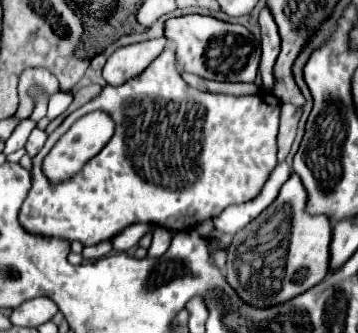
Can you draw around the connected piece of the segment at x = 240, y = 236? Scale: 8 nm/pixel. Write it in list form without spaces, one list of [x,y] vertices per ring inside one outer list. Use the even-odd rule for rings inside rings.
[[[293,173],[289,181],[281,187],[283,191],[273,201],[271,207],[267,207],[267,213],[261,213],[255,221],[251,221],[245,229],[235,233],[233,243],[227,249],[227,269],[225,277],[227,283],[235,289],[239,299],[243,303],[249,303],[251,307],[265,309],[275,307],[283,301],[291,301],[299,293],[305,293],[307,289],[315,287],[329,269],[329,241],[331,241],[331,221],[327,217],[311,217],[305,213],[305,201],[307,193],[303,191],[301,179]],[[277,265],[283,265],[281,269],[281,289],[277,293]]]

